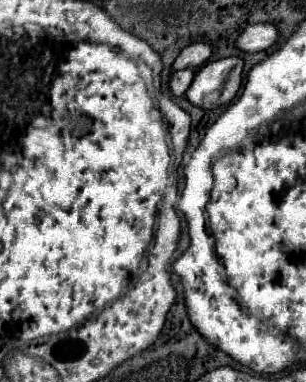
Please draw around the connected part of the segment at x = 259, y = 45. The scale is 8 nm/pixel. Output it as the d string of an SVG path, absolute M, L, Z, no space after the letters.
M258 23L258 25L248 25L238 35L234 45L242 53L258 53L258 51L266 51L268 47L272 47L276 37L278 37L278 29L274 25Z

